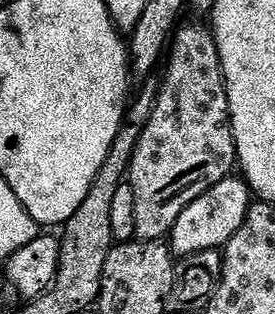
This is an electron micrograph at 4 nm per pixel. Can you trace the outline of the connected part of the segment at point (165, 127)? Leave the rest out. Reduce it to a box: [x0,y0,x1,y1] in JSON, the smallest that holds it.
[129,23,237,240]

